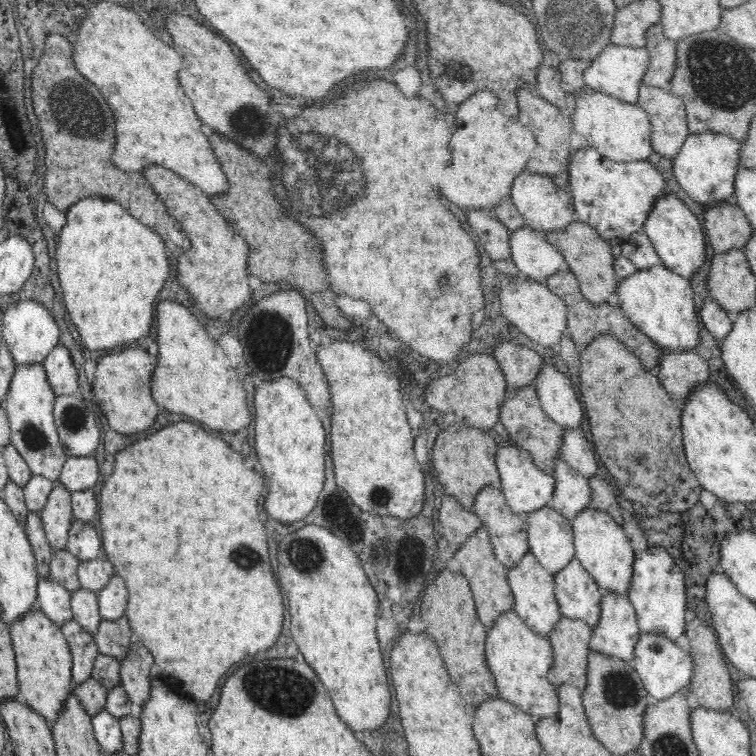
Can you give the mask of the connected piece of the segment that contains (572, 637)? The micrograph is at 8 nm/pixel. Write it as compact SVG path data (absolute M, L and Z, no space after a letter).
M561 615L548 639L552 645L553 662L548 678L556 687L568 683L581 691L587 682L588 655L592 628L579 619Z

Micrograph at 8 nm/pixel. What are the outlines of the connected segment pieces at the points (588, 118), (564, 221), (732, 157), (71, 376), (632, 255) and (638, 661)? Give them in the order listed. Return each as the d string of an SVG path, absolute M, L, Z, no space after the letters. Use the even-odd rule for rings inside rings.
M588 87L574 96L573 130L584 136L589 146L614 162L644 161L653 153L648 113L638 104L624 102Z
M522 170L513 179L509 196L518 212L523 216L525 224L533 229L554 232L563 230L570 222L574 222L572 197L568 196L568 191L564 191L564 188L558 187L551 177Z
M712 131L689 133L680 152L671 158L673 174L690 198L701 205L707 207L721 201L733 201L733 183L740 167L741 144L728 135Z
M56 346L42 364L54 396L79 394L76 366L68 348Z
M640 230L620 241L621 254L628 258L637 269L663 265L652 241Z
M640 632L640 638L637 639L636 646L634 646L634 658L631 663L642 679L650 698L668 698L668 696L683 691L684 687L690 685L693 673L691 656L677 646L675 641L662 634Z

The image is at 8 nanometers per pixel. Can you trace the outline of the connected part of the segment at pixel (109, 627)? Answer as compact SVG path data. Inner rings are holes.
M125 614L115 621L105 621L102 618L93 637L95 649L119 661L127 657L133 640L132 629Z

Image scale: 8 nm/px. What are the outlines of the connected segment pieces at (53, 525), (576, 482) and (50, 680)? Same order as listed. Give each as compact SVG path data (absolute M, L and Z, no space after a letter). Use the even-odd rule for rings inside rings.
M60 481L52 487L45 507L39 512L48 537L48 544L54 552L67 549L68 531L71 525L71 494Z
M560 457L554 460L552 475L556 479L556 486L549 506L572 521L580 510L591 506L592 489L588 479Z
M37 607L32 609L26 617L9 627L17 662L17 679L19 682L19 698L22 703L30 705L32 710L44 717L48 724L55 724L55 720L62 713L67 698L71 696L74 686L71 683L73 665L71 650L65 639L61 626L46 618Z

